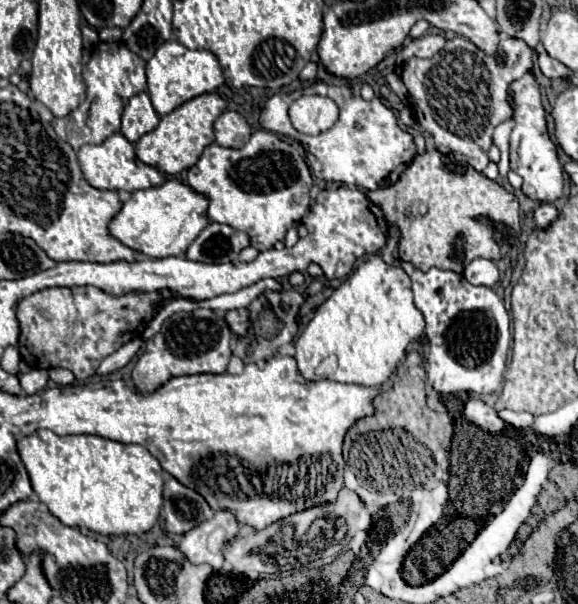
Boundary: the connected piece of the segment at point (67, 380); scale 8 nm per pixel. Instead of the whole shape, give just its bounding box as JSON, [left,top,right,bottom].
[50,368,76,386]

